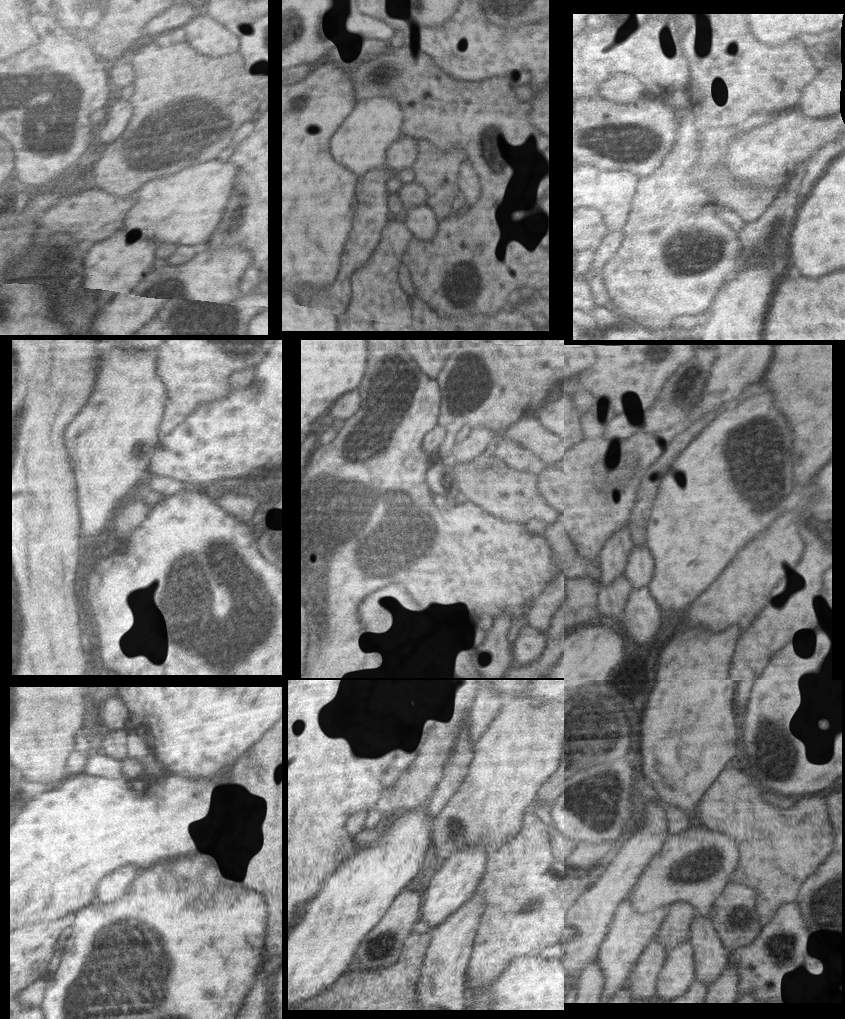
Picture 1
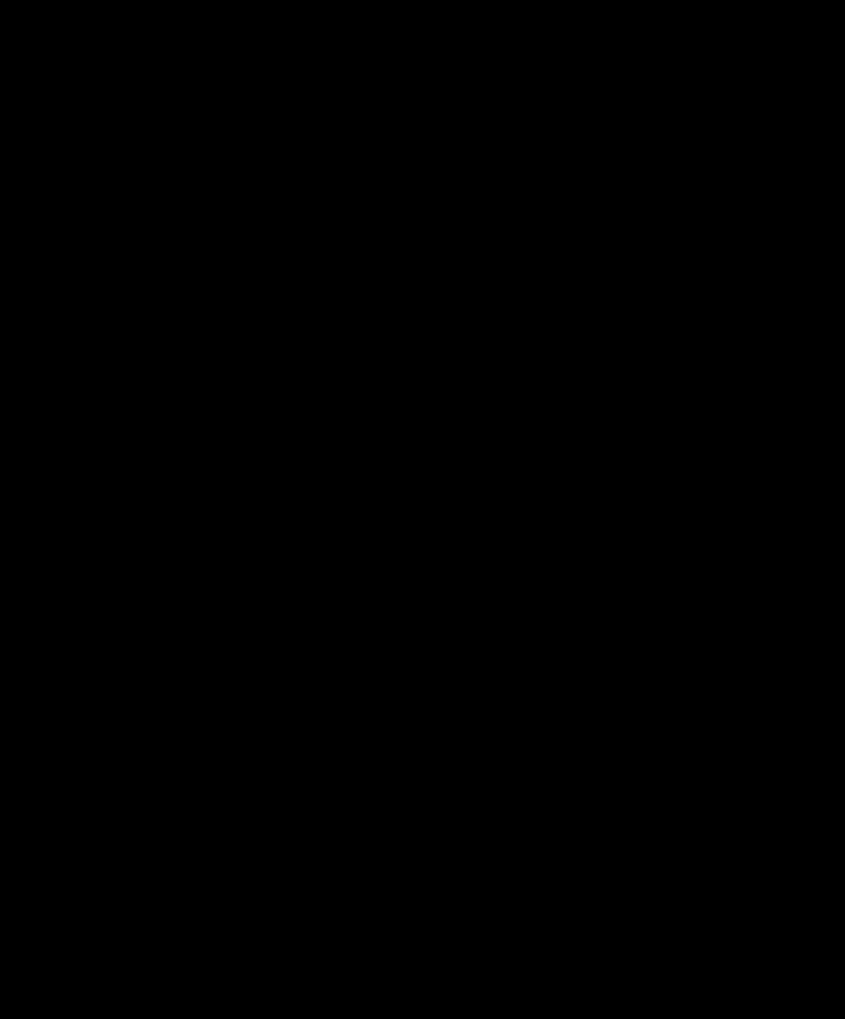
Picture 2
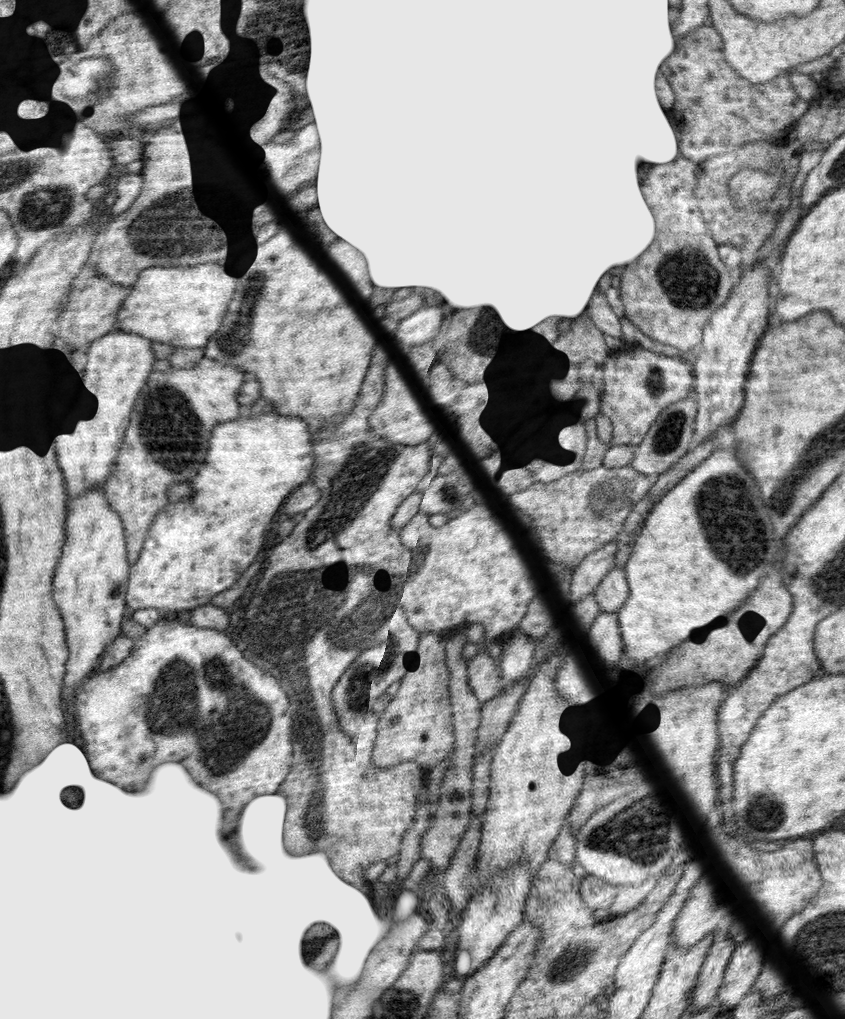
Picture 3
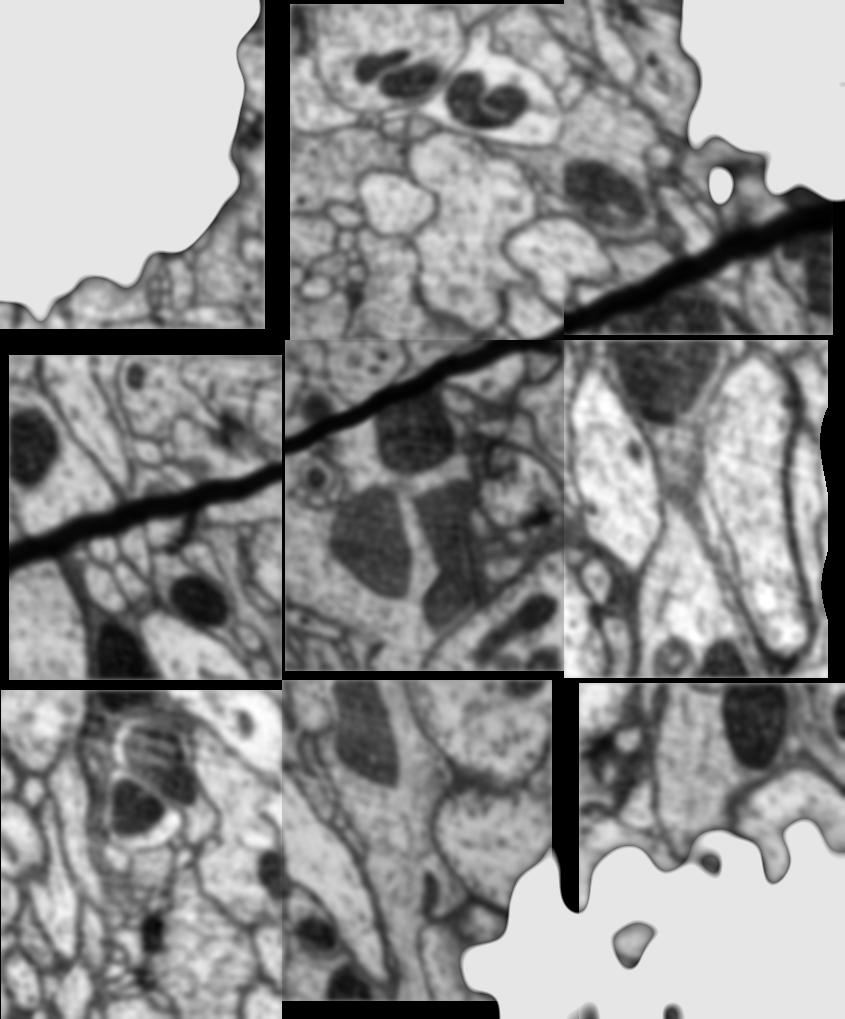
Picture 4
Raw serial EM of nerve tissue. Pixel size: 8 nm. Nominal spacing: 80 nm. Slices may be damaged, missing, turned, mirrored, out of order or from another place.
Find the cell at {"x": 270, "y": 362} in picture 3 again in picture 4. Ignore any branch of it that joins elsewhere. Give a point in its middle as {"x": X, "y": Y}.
{"x": 480, "y": 199}

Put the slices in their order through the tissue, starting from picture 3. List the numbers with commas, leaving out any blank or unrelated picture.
3, 1, 4

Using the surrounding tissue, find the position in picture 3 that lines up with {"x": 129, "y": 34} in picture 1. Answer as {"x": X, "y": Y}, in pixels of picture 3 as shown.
{"x": 139, "y": 116}

